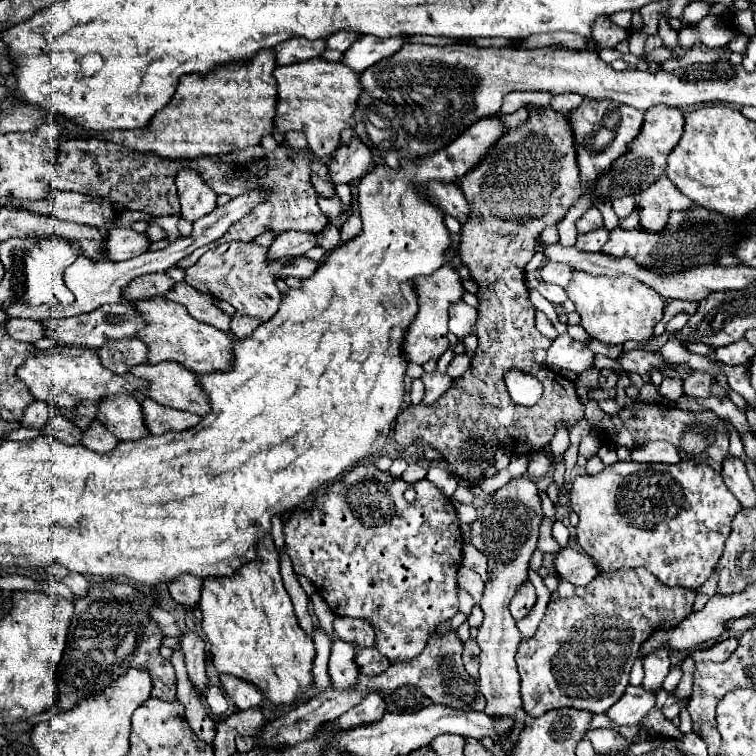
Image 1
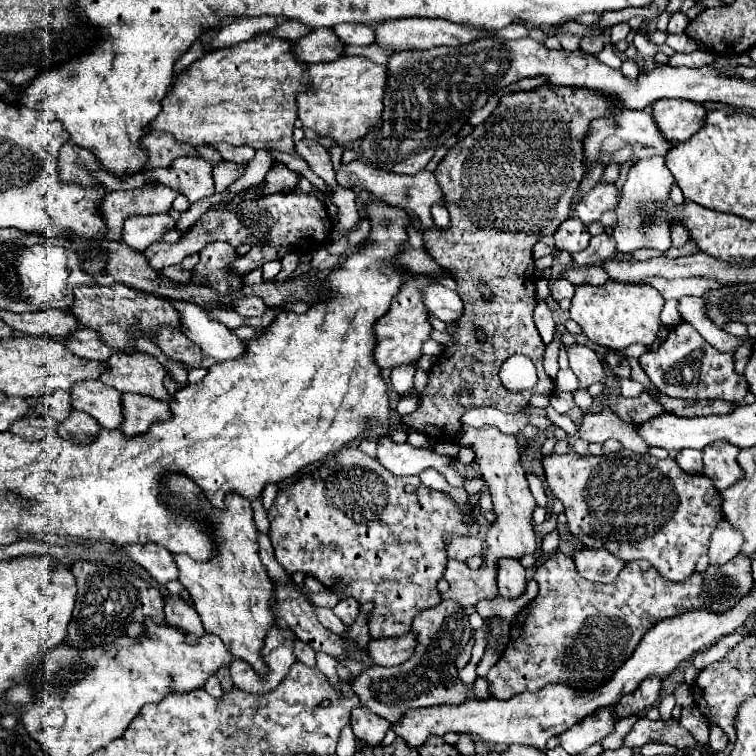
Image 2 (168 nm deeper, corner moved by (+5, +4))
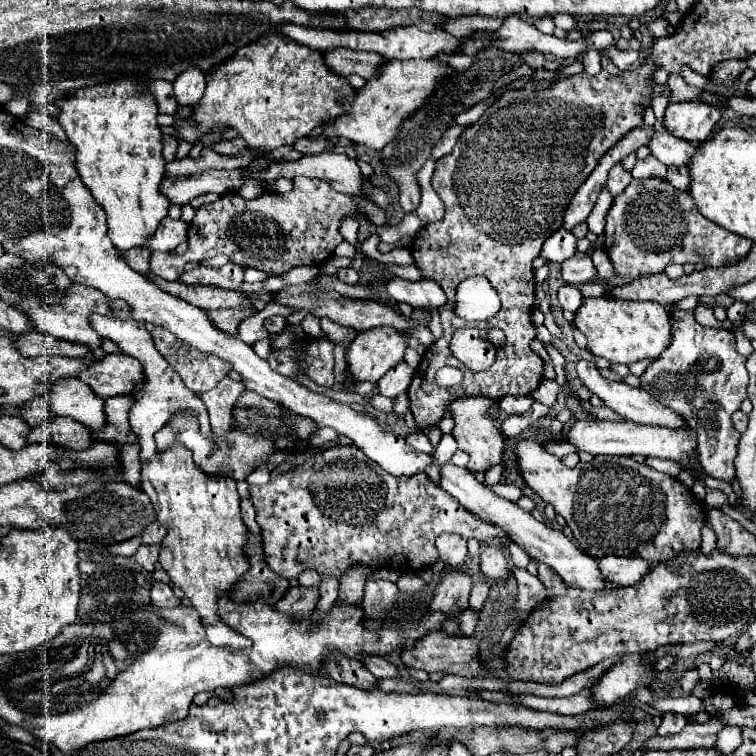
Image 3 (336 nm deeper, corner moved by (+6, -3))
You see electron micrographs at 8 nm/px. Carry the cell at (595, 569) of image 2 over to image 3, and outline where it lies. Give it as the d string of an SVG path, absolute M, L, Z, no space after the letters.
M605 556L599 560L601 574L621 586L639 584L639 580L651 572L651 564L637 560L637 556Z

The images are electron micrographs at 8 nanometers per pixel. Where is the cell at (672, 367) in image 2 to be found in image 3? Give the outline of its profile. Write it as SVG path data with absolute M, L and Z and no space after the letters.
M675 308L671 312L671 326L671 346L641 374L641 388L683 416L691 430L697 432L697 450L703 470L713 478L733 482L733 460L741 434L735 430L731 414L739 410L747 398L747 358L735 350L735 334L731 330L701 326L693 310L685 312Z

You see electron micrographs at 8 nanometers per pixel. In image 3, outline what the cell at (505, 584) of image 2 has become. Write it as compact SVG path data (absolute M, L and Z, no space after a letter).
M487 546L483 548L481 552L481 572L493 580L501 580L501 578L507 578L507 562L505 562L505 556L499 548L495 546Z

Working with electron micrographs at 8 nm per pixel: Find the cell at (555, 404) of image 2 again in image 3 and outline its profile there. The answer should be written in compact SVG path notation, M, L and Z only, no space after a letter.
M579 360L577 366L575 366L575 370L577 370L577 376L583 380L583 384L585 384L593 394L597 394L597 396L605 402L605 406L609 406L611 410L615 410L617 414L621 414L625 420L633 420L635 424L645 424L645 426L673 428L673 430L677 430L677 428L689 428L689 424L685 424L685 420L683 420L681 416L677 416L671 408L667 408L667 406L663 406L661 402L657 402L657 400L655 400L653 396L649 396L643 388L631 388L631 386L627 386L627 384L623 384L623 382L605 380L605 378L599 374L599 370L597 370L597 366L595 366L593 362L589 362L589 360Z

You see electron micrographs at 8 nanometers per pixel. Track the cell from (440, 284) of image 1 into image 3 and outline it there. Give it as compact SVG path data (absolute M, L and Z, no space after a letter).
M373 328L357 332L351 340L345 360L347 372L357 382L379 382L393 364L403 360L407 340L393 328Z

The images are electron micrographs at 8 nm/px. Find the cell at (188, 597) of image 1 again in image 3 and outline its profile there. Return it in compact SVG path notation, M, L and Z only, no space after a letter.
M143 544L143 546L139 546L139 550L133 554L133 560L139 564L139 566L143 566L147 572L153 572L153 568L155 568L155 564L157 564L157 560L159 560L159 550L161 550L161 546L159 544Z

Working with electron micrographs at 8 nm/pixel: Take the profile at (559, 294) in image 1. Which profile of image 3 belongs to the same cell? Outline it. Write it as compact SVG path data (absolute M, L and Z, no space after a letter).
M565 284L565 286L561 286L557 290L557 298L559 298L559 306L563 310L569 310L569 312L577 312L579 306L581 306L581 300L583 300L579 288L577 286L569 286L569 284Z

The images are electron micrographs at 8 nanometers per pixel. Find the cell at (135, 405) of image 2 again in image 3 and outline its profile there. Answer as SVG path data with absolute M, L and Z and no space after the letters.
M127 394L121 396L113 396L105 400L105 428L103 432L93 432L93 440L111 440L111 442L121 442L127 444L127 434L129 434L129 422L127 422L127 414L129 414L129 406L133 404L133 400Z

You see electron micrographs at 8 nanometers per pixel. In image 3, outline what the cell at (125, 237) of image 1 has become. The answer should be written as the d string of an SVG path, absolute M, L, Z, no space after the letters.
M165 218L157 228L153 240L149 240L149 250L173 252L181 242L187 242L187 230L189 230L187 222Z

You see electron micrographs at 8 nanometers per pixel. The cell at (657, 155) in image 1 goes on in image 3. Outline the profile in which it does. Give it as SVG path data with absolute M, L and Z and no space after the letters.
M701 100L669 104L665 112L667 130L693 144L705 142L719 120L721 120L721 110Z

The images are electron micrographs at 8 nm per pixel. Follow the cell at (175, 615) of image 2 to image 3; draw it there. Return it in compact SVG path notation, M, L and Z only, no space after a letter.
M155 582L151 588L151 602L157 608L167 608L167 606L179 606L179 598L173 594L171 584Z

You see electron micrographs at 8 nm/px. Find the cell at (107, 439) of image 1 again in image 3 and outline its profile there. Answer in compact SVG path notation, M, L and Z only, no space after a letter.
M53 418L51 422L43 422L41 426L35 426L27 442L47 442L57 446L67 446L71 450L85 450L91 446L91 430L85 428L81 422L73 418Z

